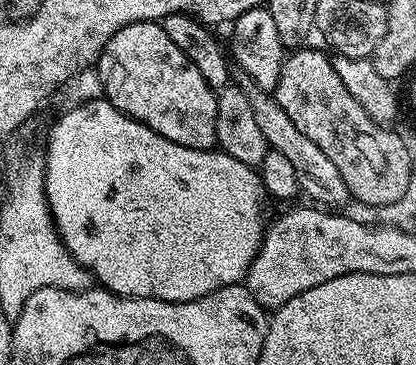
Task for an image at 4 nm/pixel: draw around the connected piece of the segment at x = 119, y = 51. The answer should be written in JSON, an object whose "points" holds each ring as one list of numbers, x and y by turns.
{"points":[[138,20,135,24,117,30,117,34,113,34,103,47,103,52,97,61,98,68,99,80,103,83,102,95,117,110,121,110,129,118,149,126,149,130,161,134,161,138,165,138,169,142,177,142,177,146,206,152,212,151,216,147,216,89,211,88,209,82,205,82,205,78,201,78,197,66,193,66,193,62,189,62,189,58,185,58,185,54,181,54,180,48,169,39,169,34,165,34,162,23]]}

